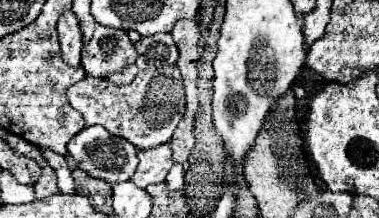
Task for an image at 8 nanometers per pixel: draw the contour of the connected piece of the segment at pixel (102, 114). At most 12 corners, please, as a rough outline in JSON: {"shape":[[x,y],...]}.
{"shape":[[170,34],[140,38],[138,76],[84,76],[68,102],[136,148],[170,142],[186,106]]}

